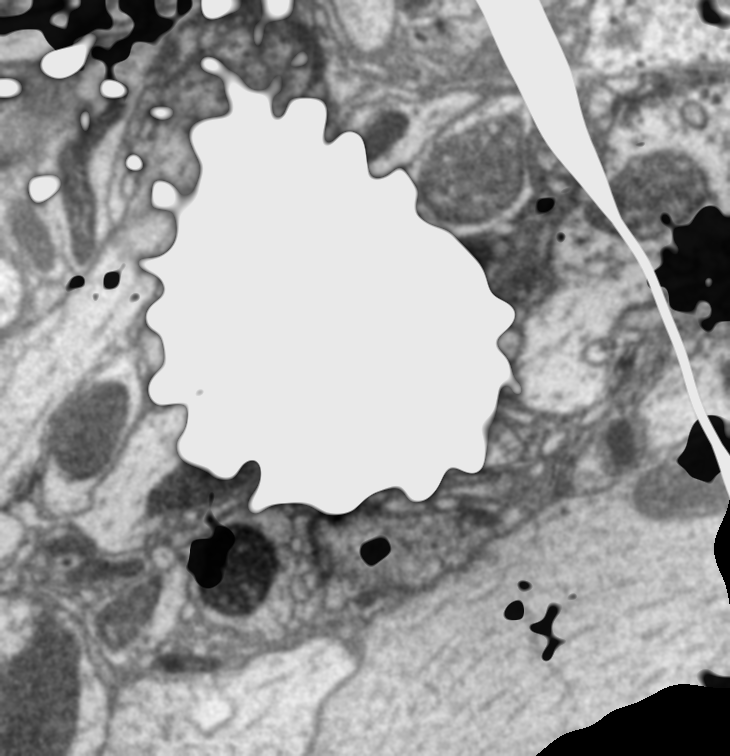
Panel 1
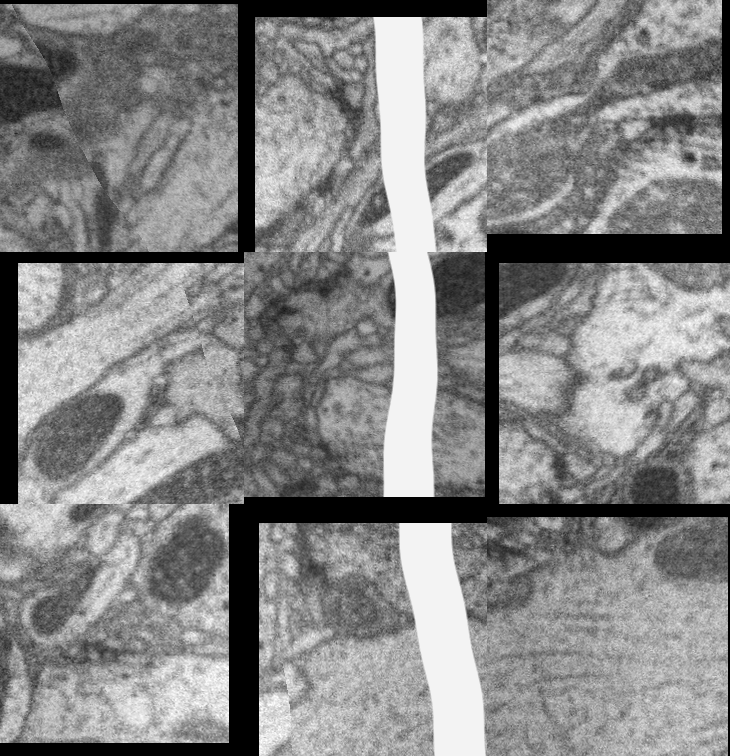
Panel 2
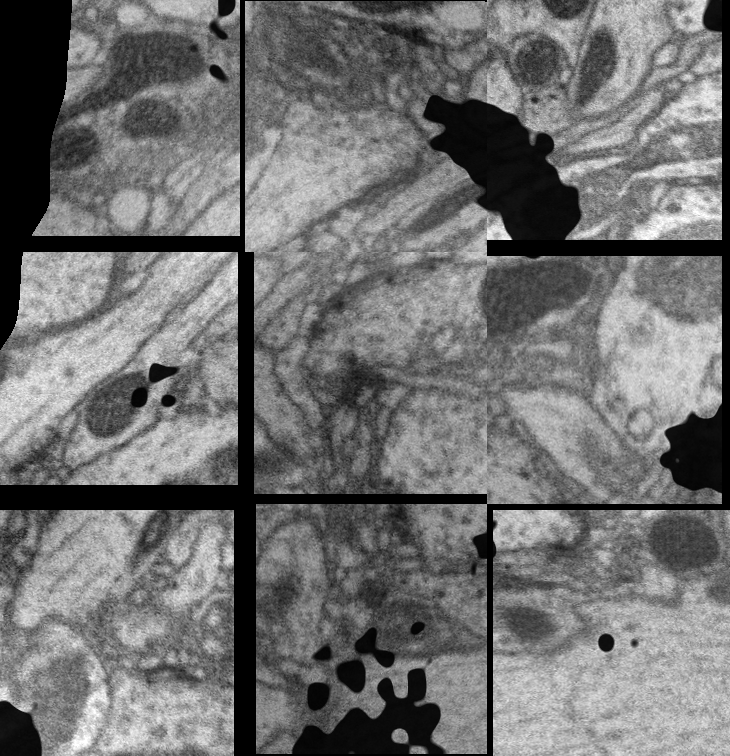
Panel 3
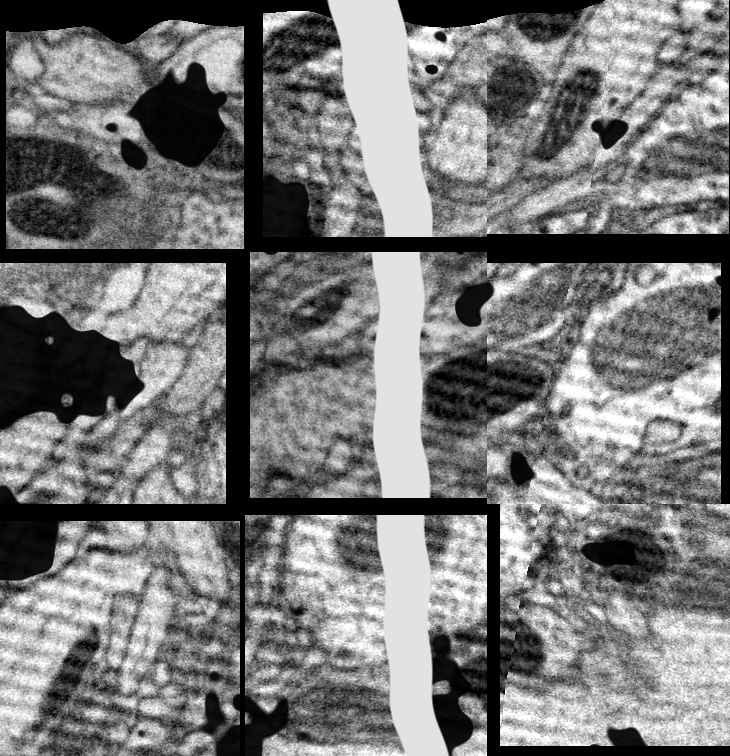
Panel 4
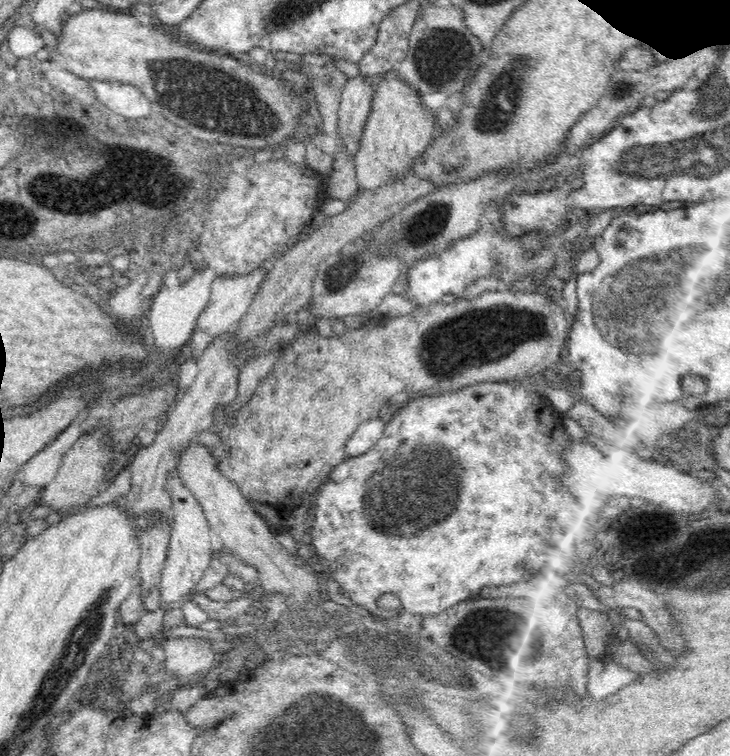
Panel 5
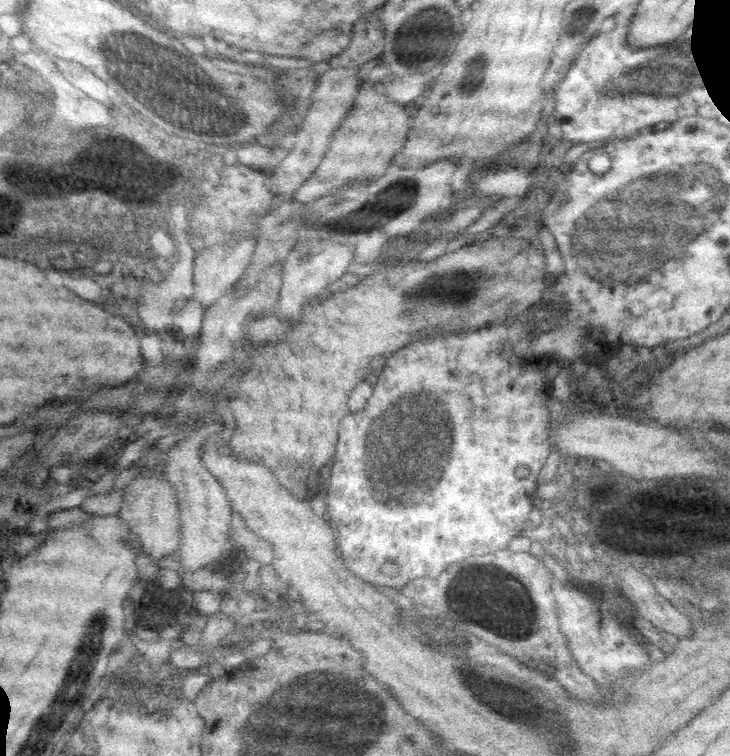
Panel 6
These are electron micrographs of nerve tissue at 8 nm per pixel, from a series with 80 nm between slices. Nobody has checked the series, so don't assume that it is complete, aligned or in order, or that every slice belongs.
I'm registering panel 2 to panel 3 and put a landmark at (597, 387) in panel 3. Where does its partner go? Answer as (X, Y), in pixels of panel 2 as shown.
(600, 355)

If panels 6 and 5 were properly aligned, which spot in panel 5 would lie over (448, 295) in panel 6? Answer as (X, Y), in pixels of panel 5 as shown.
(478, 339)

